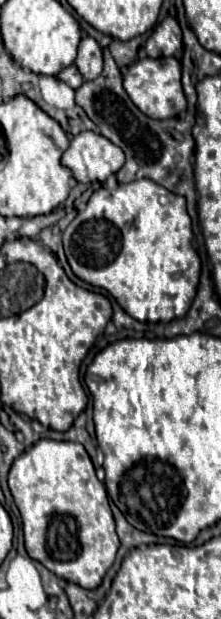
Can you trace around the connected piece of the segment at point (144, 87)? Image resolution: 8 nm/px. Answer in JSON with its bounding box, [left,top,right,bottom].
[123,57,187,119]

